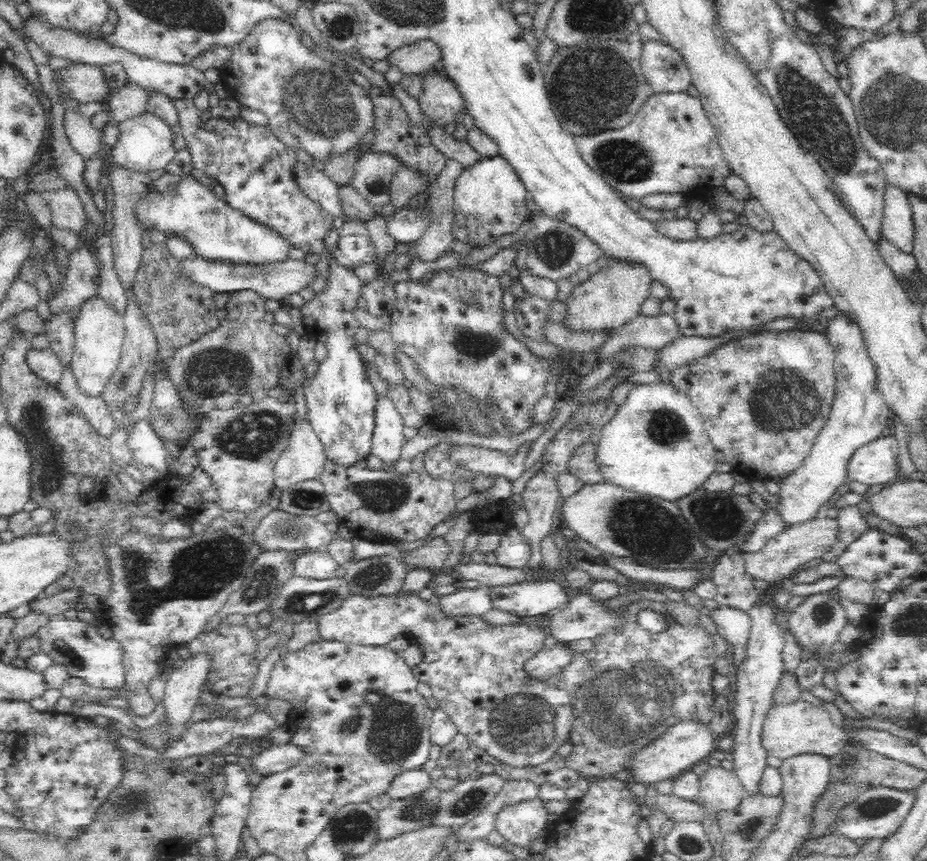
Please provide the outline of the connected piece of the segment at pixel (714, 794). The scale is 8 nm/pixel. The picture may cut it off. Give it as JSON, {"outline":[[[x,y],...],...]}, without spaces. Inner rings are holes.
{"outline":[[[720,766],[706,770],[699,782],[697,799],[702,801],[705,809],[710,812],[733,810],[747,794],[733,770],[724,770]]]}

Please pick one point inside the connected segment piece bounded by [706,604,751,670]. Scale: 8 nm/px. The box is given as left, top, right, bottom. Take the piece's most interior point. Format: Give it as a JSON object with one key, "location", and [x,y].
{"location":[733,624]}

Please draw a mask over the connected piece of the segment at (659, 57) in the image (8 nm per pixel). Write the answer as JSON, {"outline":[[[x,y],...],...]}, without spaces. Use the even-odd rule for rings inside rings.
{"outline":[[[662,40],[643,41],[639,62],[654,93],[684,92],[692,85],[680,53]]]}

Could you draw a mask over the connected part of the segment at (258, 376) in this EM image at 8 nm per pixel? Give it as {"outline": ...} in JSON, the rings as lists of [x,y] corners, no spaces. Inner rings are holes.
{"outline":[[[252,290],[230,294],[225,305],[228,314],[220,328],[180,348],[168,363],[166,376],[180,395],[191,422],[196,424],[210,410],[232,408],[244,394],[278,387],[280,370],[293,351],[285,338],[264,321],[265,306],[266,301]]]}

